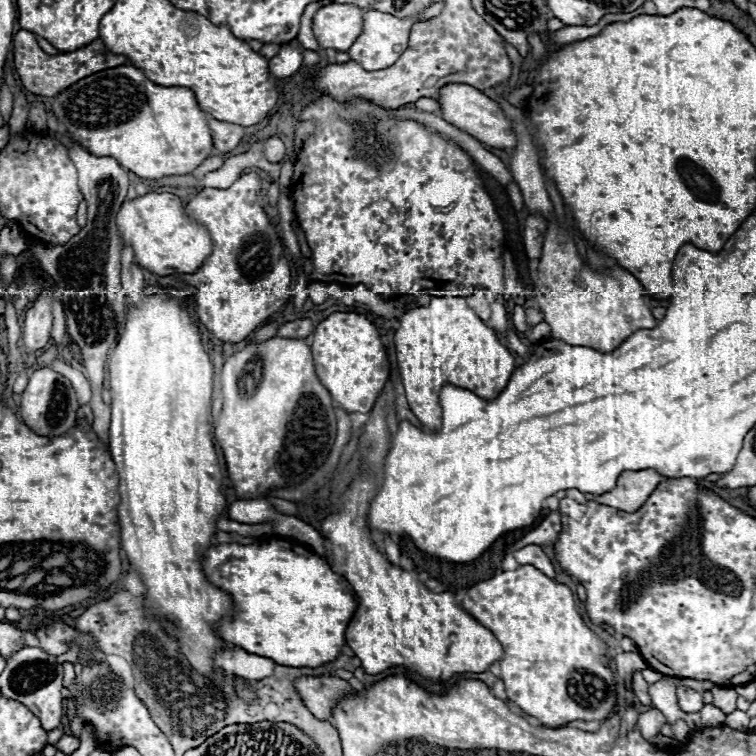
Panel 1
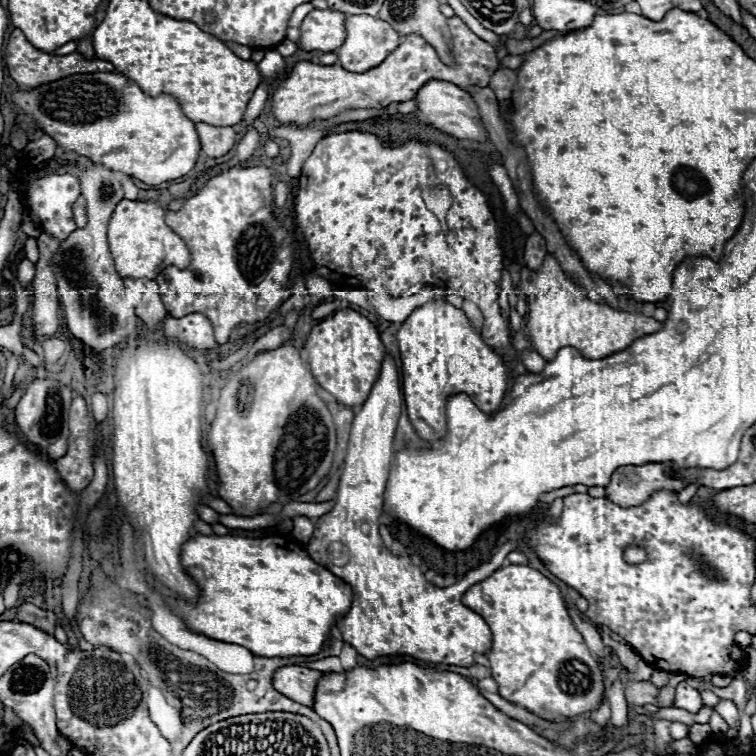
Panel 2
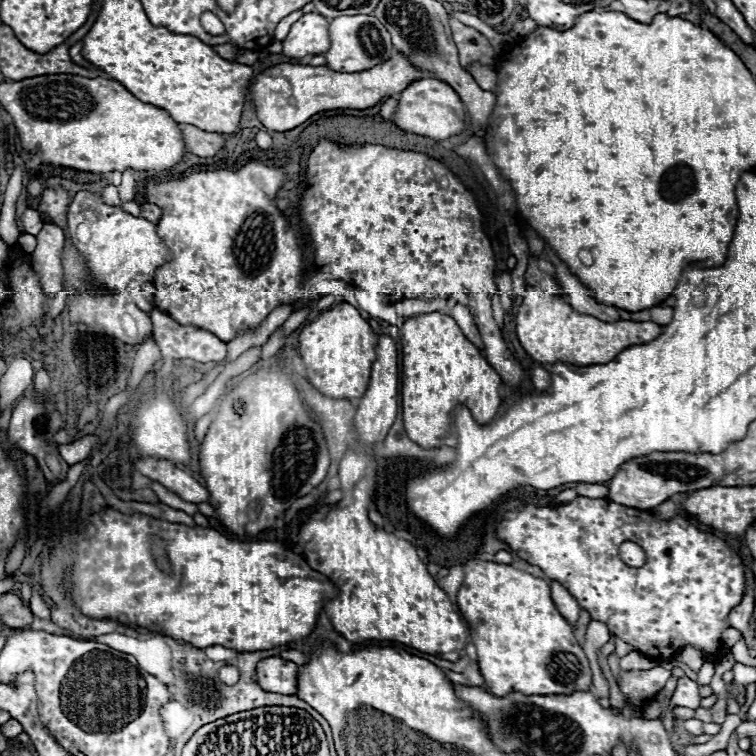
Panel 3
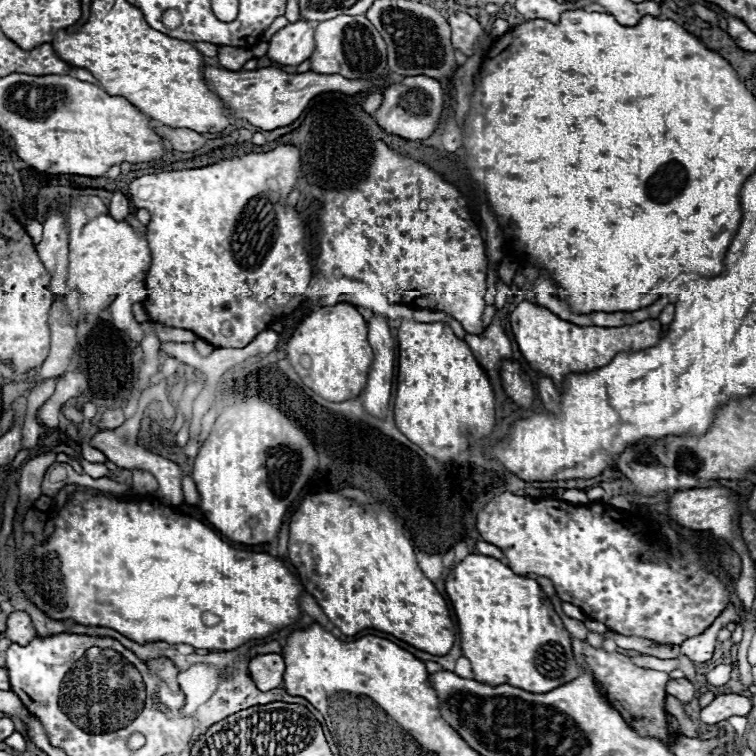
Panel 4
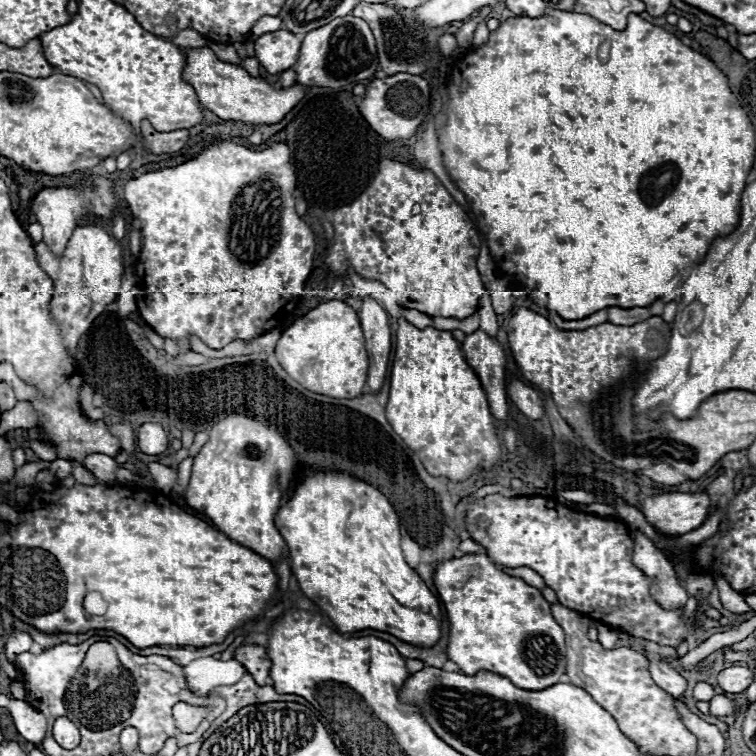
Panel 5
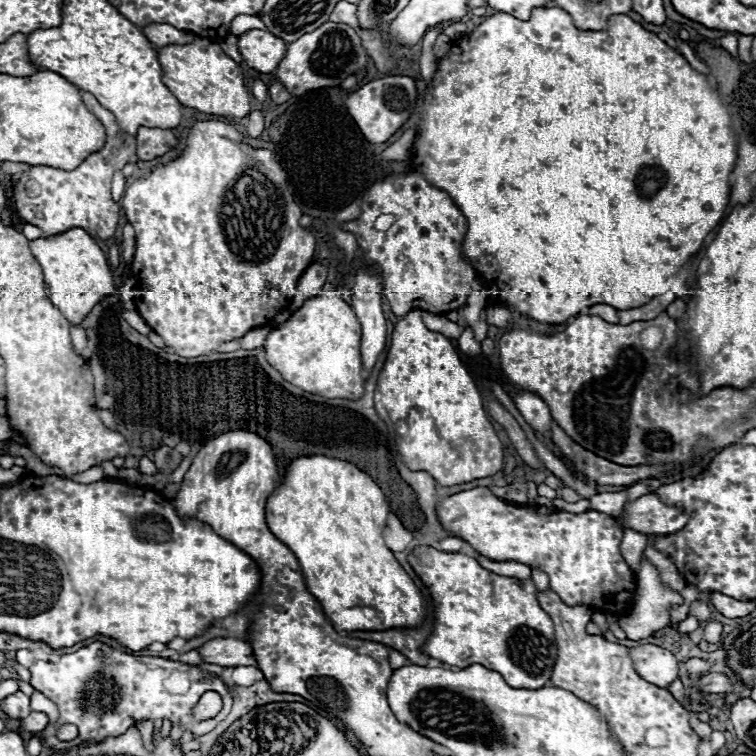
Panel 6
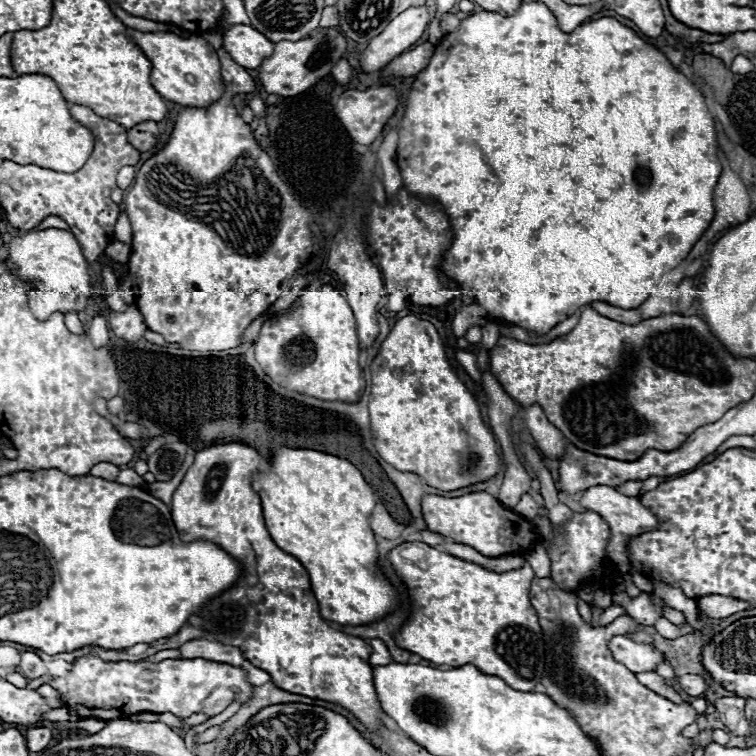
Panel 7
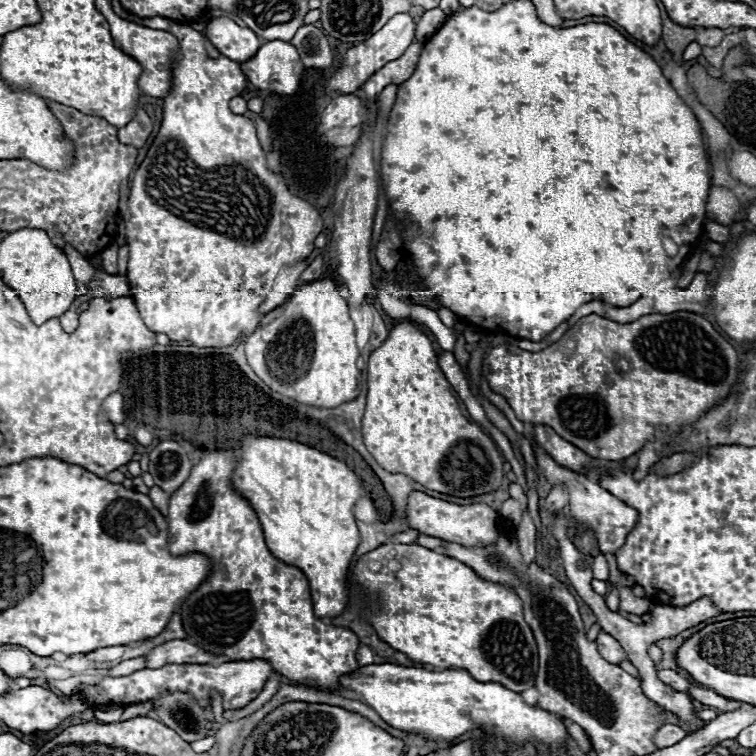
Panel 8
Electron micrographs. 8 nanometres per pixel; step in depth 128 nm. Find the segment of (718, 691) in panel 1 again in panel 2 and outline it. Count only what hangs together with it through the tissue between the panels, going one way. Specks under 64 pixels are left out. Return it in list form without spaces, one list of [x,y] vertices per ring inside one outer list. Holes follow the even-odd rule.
[[[720,698],[720,702],[714,706],[714,710],[728,722],[730,730],[726,732],[726,738],[734,740],[738,744],[738,722],[740,722],[740,714],[738,714],[738,708],[732,700],[726,700],[726,698]]]

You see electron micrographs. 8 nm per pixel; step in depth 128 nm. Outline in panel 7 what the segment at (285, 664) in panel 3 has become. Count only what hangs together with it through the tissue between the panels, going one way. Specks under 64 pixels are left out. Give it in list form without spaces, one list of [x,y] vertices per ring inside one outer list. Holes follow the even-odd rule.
[[[190,640],[180,646],[182,658],[204,658],[208,662],[220,662],[230,666],[242,666],[246,662],[242,650],[238,646],[222,644],[216,640]]]

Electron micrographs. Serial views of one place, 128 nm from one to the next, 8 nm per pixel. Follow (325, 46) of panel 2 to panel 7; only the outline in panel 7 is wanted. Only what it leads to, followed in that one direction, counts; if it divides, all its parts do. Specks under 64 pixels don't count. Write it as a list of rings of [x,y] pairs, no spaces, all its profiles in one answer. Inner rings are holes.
[[[236,24],[224,34],[226,52],[244,68],[258,68],[274,52],[274,42],[252,26]]]

